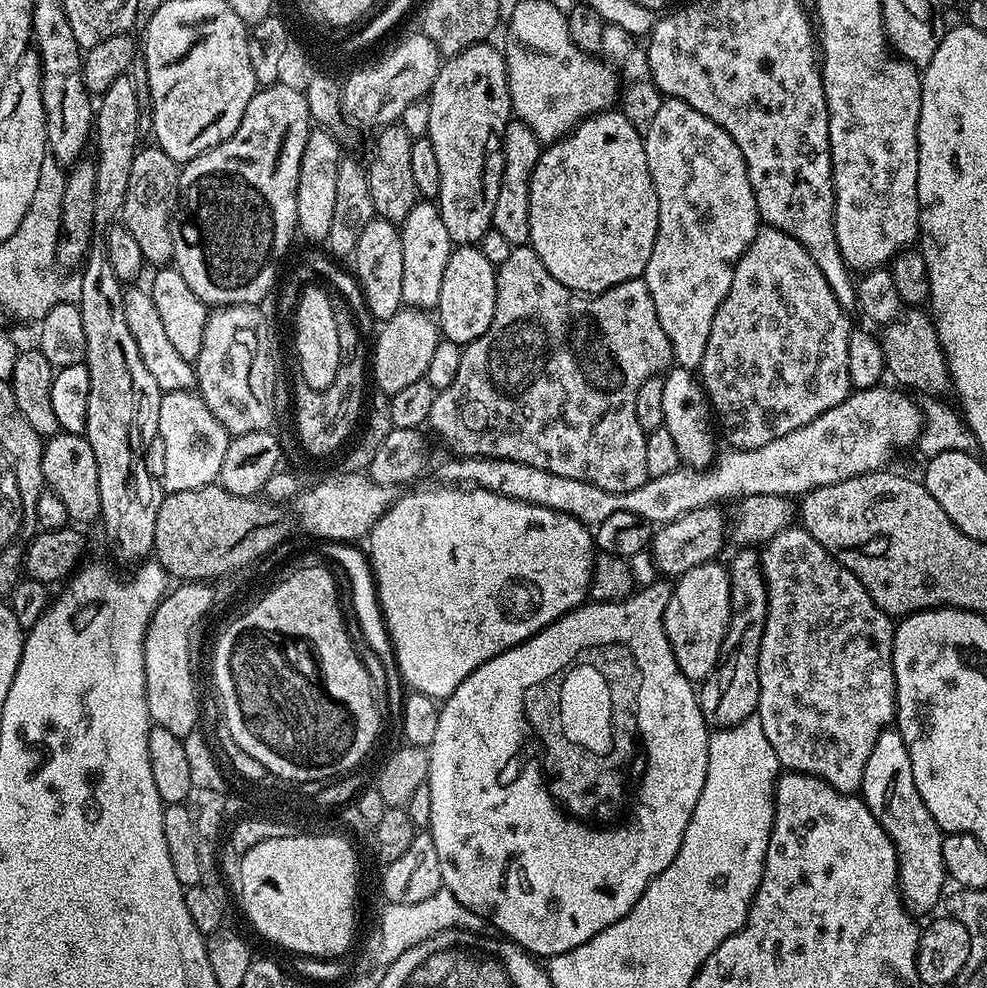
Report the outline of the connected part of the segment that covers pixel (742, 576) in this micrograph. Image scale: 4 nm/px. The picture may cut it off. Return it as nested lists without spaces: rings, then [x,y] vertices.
[[[744,546],[733,558],[732,564],[727,565],[728,577],[732,586],[730,588],[730,608],[732,617],[726,630],[726,638],[722,642],[720,651],[720,663],[717,664],[707,680],[699,685],[698,695],[700,697],[700,709],[709,729],[733,728],[746,718],[757,715],[756,707],[760,697],[758,686],[758,654],[762,646],[762,634],[766,630],[766,614],[768,613],[768,591],[764,585],[764,575],[760,569],[760,552],[755,547]]]

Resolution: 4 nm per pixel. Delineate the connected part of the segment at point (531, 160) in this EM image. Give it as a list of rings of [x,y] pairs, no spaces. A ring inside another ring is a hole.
[[[512,118],[504,128],[502,151],[504,153],[502,186],[498,186],[492,231],[504,235],[506,242],[514,246],[524,246],[530,241],[530,178],[534,174],[534,166],[540,157],[542,145],[534,130],[530,130],[530,126]]]

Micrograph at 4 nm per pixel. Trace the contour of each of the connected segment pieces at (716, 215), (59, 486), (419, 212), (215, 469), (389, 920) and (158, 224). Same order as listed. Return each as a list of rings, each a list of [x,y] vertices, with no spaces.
[[[665,98],[650,130],[644,136],[646,166],[654,182],[654,194],[658,194],[658,234],[654,238],[654,250],[650,250],[650,262],[642,279],[646,282],[650,298],[654,298],[654,310],[658,310],[658,322],[670,338],[673,361],[679,367],[699,369],[706,354],[710,326],[716,311],[730,290],[736,264],[742,254],[754,242],[756,232],[762,227],[760,211],[754,202],[754,190],[746,174],[746,162],[738,142],[718,126],[710,122],[706,114],[698,114],[694,106],[685,100]]]
[[[59,431],[55,436],[44,440],[42,450],[42,474],[47,491],[58,494],[62,498],[62,506],[66,506],[69,521],[76,526],[97,523],[100,520],[102,494],[100,493],[100,462],[87,435],[79,432]]]
[[[421,199],[399,225],[402,238],[402,298],[405,305],[421,310],[438,309],[438,294],[442,294],[442,274],[450,262],[453,250],[450,233],[442,222],[439,207],[433,201]]]
[[[195,391],[165,392],[161,395],[158,439],[164,447],[164,473],[159,473],[158,480],[165,493],[198,490],[219,481],[230,434],[222,422],[210,414],[210,406],[206,406],[204,399]]]
[[[443,886],[422,902],[385,903],[383,907],[380,912],[378,939],[384,944],[384,948],[374,956],[377,969],[380,970],[391,968],[402,957],[407,956],[412,948],[421,947],[426,942],[426,938],[439,932],[461,928],[467,932],[483,933],[486,928],[486,922],[481,916],[474,914],[474,910],[466,910],[466,906],[462,906],[462,902],[458,902],[458,898],[454,898],[454,894],[450,894],[450,890]]]
[[[158,146],[151,147],[141,147],[133,160],[122,211],[122,223],[138,242],[145,261],[152,266],[164,266],[172,260],[174,250],[172,217],[176,210],[176,202],[180,199],[181,165]]]

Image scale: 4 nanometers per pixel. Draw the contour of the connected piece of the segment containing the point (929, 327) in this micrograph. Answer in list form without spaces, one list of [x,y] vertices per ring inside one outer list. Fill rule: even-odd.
[[[908,310],[899,316],[892,324],[883,325],[884,336],[879,337],[880,345],[884,351],[884,366],[889,377],[897,380],[895,383],[901,389],[913,390],[917,388],[924,396],[943,397],[944,391],[952,388],[952,376],[948,373],[948,357],[945,356],[942,346],[938,342],[938,330],[931,315],[924,310]]]

